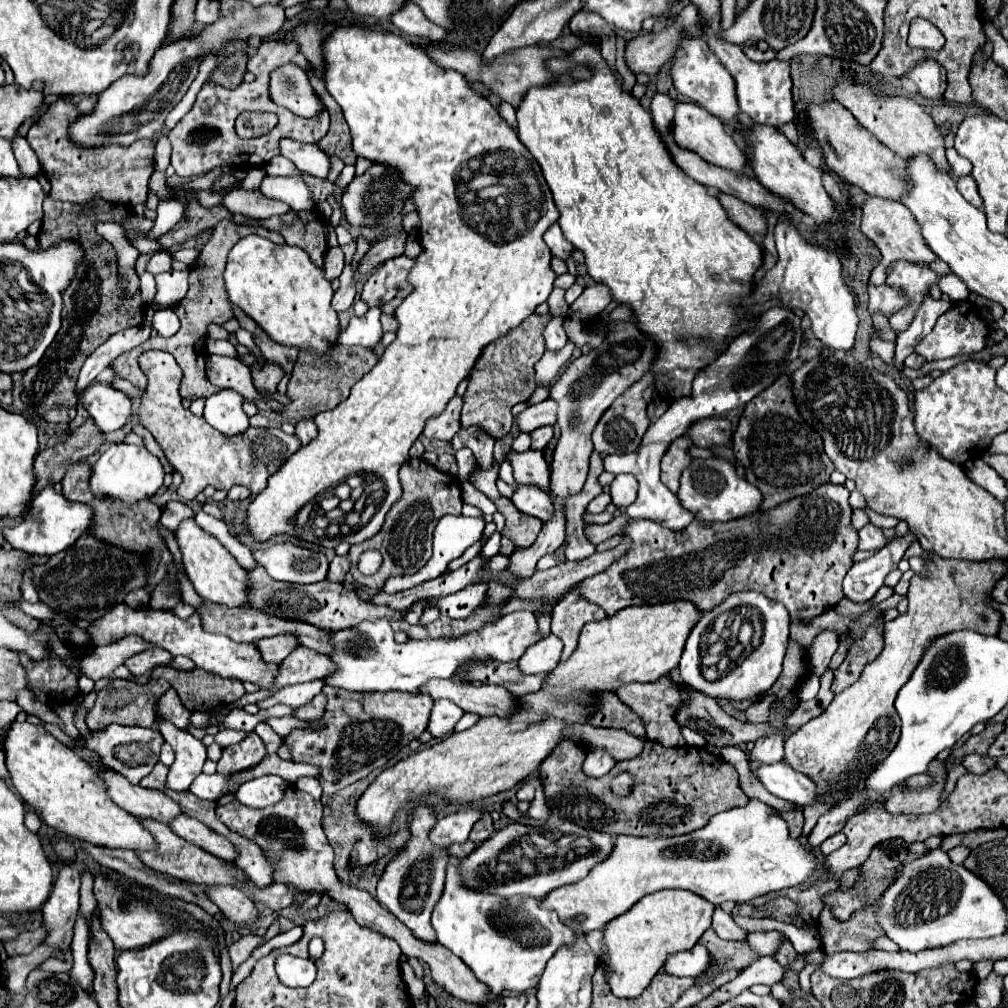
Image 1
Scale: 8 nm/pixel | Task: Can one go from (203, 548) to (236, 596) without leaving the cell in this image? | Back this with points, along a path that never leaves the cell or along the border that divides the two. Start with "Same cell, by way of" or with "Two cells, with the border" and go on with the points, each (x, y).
Same cell, by way of (196, 555), (229, 584)

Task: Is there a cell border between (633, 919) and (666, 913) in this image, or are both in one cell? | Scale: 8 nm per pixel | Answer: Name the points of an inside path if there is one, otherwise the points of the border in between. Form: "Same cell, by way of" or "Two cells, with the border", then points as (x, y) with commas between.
Same cell, by way of (650, 915)

